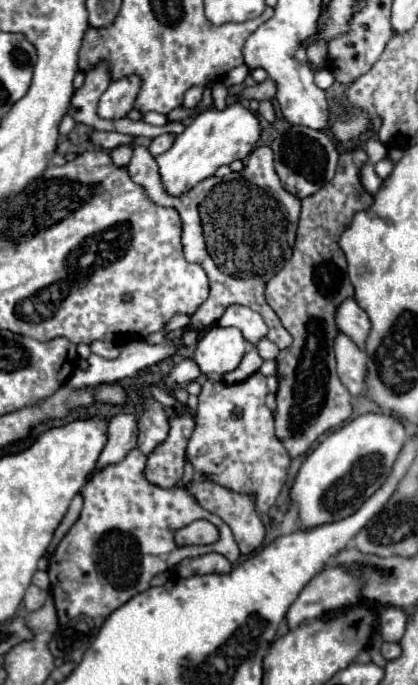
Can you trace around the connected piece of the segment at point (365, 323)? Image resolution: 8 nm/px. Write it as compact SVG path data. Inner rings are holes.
M344 298L344 302L336 306L334 318L336 318L336 326L344 334L348 334L360 348L364 348L364 340L370 330L370 320L366 312L354 302L354 298Z

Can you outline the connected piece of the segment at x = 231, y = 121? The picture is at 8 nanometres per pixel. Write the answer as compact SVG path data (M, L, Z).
M238 102L226 106L226 110L222 112L214 108L200 112L192 120L192 124L186 126L186 130L180 136L176 136L172 148L156 158L156 162L160 164L160 178L164 190L168 192L168 196L180 196L192 190L192 186L196 186L204 178L214 176L218 166L246 158L252 152L258 136L260 136L260 124L256 116Z

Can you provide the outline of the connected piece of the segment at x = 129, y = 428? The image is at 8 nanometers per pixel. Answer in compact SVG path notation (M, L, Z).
M122 410L110 420L108 442L98 458L98 468L120 462L128 454L128 450L136 448L136 438L138 438L138 418L130 410Z

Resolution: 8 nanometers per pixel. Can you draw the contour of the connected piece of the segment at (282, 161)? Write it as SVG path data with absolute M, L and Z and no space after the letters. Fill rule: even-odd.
M284 126L280 132L280 142L278 144L278 156L276 156L276 172L284 184L284 188L298 196L306 198L320 190L334 174L336 162L338 162L338 146L332 140L332 136L324 130L312 130L306 126Z

